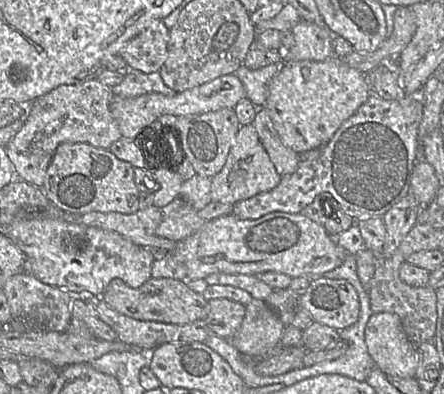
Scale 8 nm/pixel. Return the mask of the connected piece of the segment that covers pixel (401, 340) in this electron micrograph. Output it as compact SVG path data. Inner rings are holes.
M388 312L373 313L365 328L365 343L376 367L386 376L398 378L415 377L418 366L416 346L408 338L396 314Z

